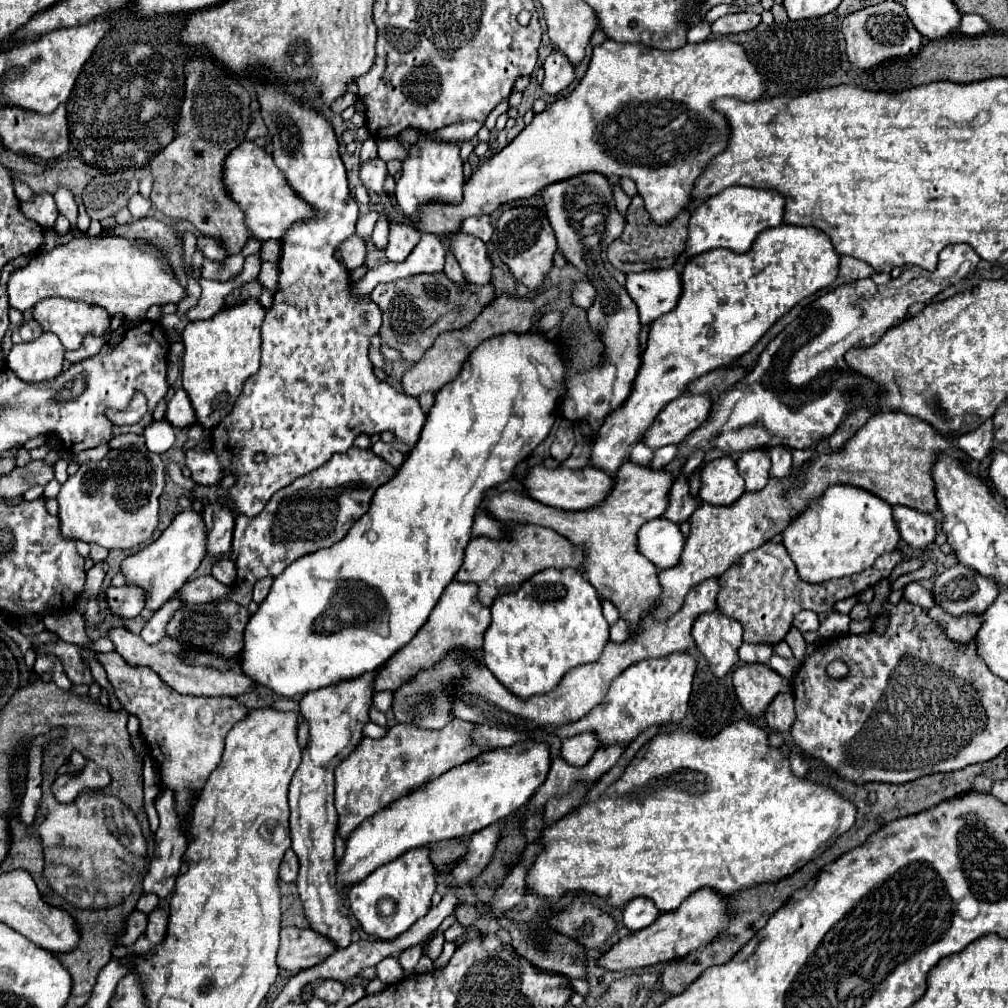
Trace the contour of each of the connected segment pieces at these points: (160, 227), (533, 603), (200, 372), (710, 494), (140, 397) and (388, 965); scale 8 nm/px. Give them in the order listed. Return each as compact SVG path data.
M141 218L133 224L127 226L113 226L111 230L103 230L103 234L117 234L125 238L145 238L155 242L167 252L167 258L171 260L171 266L175 268L175 273L179 283L187 289L187 277L183 270L183 250L181 250L181 236L173 226L167 226L159 220L151 218Z
M543 570L521 584L517 592L497 596L491 606L491 626L483 638L483 664L495 674L495 678L515 696L527 700L535 694L545 694L557 688L565 672L577 664L595 662L601 656L609 640L609 624L601 612L601 600L597 590L583 578L579 570Z
M247 298L245 302L217 312L209 320L189 322L183 330L185 354L183 354L183 388L187 390L197 422L209 430L231 412L243 384L259 368L261 354L261 320L265 318L265 308L259 300Z
M725 456L705 464L701 474L699 498L713 506L729 506L745 492L743 476L737 472L735 460Z
M136 392L132 398L129 407L122 412L114 412L110 415L110 419L113 424L121 425L132 425L138 423L144 414L147 412L147 399L141 392Z
M389 956L389 958L381 960L375 968L377 968L377 976L379 976L381 982L393 984L397 980L397 958Z

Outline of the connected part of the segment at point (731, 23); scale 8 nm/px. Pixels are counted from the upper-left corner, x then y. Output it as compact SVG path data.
M737 12L737 14L727 14L717 18L711 26L713 26L713 34L733 34L733 32L753 30L759 22L761 22L759 14Z

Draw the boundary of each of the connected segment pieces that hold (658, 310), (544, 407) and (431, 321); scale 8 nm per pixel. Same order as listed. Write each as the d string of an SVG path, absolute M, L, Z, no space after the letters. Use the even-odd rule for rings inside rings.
M677 268L655 272L633 272L627 276L627 294L639 308L641 324L651 324L677 306L681 280Z
M503 334L481 344L469 356L461 374L435 394L435 404L427 414L417 444L393 480L377 488L369 512L353 524L345 540L313 556L301 556L281 576L273 578L267 598L245 628L245 642L239 654L245 676L279 696L297 698L309 690L377 670L403 648L425 624L445 586L459 572L471 540L473 518L485 492L509 480L513 468L549 434L565 390L564 381L565 364L557 356L557 348L539 334ZM550 377L557 390L548 388ZM383 618L389 618L389 634L375 630Z
M417 274L409 280L397 280L387 284L377 284L371 292L371 300L383 310L383 326L381 326L381 340L389 348L397 348L405 360L419 362L423 354L433 346L433 340L449 330L459 330L469 326L479 312L495 300L495 288L491 284L485 286L473 286L465 284L457 288L453 280L449 280L445 274ZM447 316L447 320L439 320Z

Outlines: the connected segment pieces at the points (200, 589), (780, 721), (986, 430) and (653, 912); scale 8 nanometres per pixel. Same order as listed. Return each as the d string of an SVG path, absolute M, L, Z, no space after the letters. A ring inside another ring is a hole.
M211 574L199 576L189 580L181 588L181 598L189 602L211 602L231 593L231 586L226 586L217 581Z
M777 694L775 700L765 710L765 722L775 732L787 732L795 720L793 710L793 696L791 694Z
M985 420L979 428L959 436L959 448L975 462L981 462L989 452L993 444L993 420Z
M639 896L639 898L629 900L629 904L625 904L623 924L625 924L631 932L637 932L637 930L653 924L657 916L659 916L659 912L657 912L657 906L653 904L653 900Z

